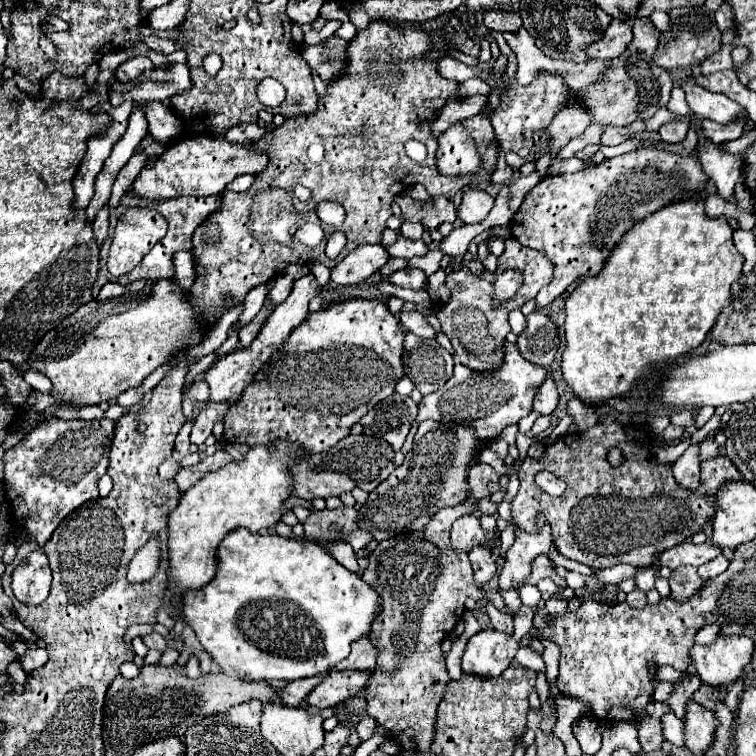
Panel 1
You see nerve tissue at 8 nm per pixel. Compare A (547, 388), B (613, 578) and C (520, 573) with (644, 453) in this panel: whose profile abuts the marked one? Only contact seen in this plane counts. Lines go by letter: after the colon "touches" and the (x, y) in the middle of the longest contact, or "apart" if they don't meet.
A: apart
B: touches (619, 564)
C: touches (536, 527)

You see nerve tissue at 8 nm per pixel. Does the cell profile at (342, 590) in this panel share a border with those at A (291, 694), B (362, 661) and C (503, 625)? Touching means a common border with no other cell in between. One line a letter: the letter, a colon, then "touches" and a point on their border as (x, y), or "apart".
A: touches (306, 677)
B: touches (349, 651)
C: apart

